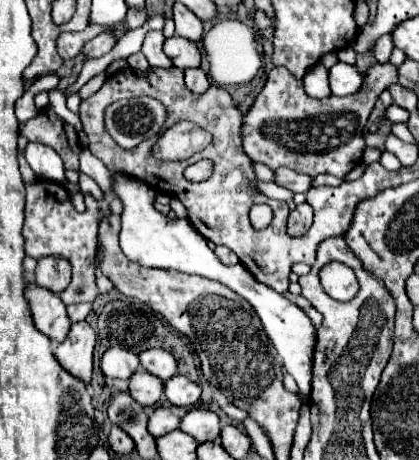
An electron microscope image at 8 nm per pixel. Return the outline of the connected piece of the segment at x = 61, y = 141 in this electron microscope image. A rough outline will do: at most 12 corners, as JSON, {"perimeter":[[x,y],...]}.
{"perimeter":[[51,107],[21,125],[29,141],[53,147],[79,169],[77,131]]}

